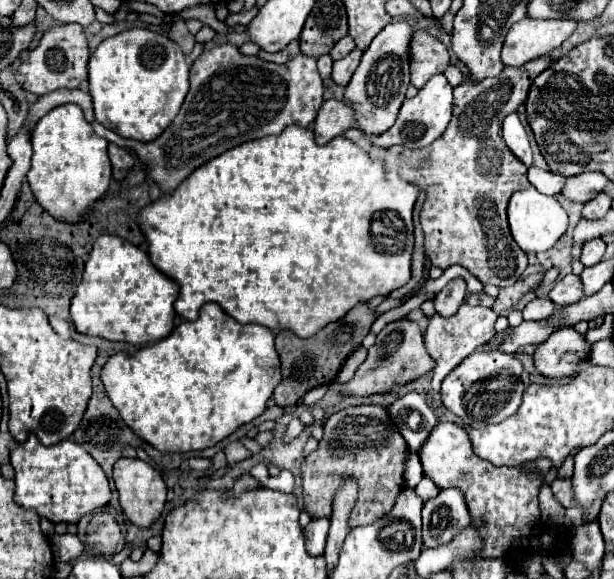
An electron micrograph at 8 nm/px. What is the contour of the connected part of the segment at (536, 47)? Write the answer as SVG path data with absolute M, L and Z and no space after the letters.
M530 20L516 22L504 40L502 62L522 66L558 48L576 30L576 20Z

